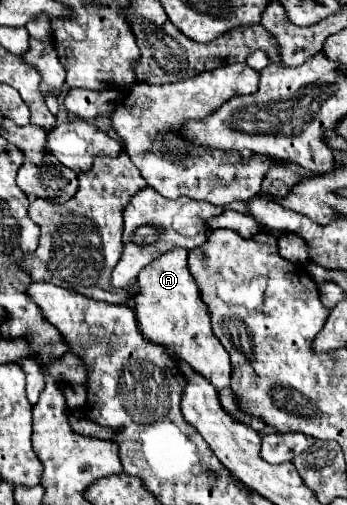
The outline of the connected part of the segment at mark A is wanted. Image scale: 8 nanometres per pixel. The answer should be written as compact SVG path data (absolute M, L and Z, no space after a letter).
M174 248L150 262L150 266L138 274L138 286L140 292L134 298L134 312L142 334L150 342L166 346L180 360L190 364L190 368L204 376L216 390L226 388L232 372L230 358L222 342L212 332L208 306L202 302L198 286L188 270L188 250Z

